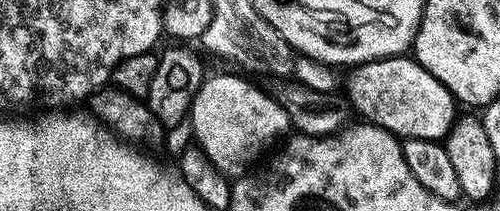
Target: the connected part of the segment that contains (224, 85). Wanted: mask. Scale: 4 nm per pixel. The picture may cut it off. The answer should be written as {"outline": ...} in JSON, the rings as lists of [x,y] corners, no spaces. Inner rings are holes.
{"outline":[[[215,76],[204,79],[199,87],[191,103],[190,124],[194,143],[203,149],[213,166],[228,178],[238,178],[278,136],[288,135],[291,119],[270,91],[262,92],[239,76]]]}

